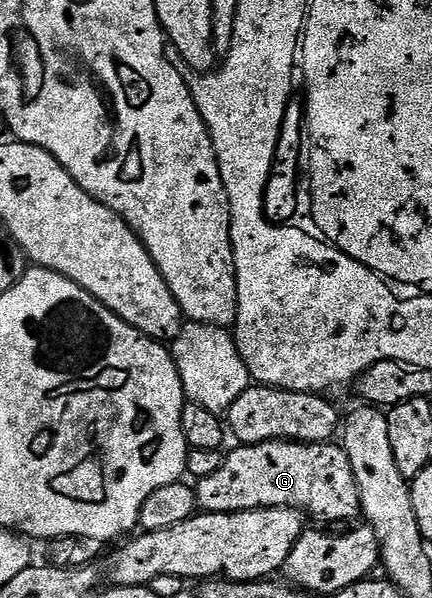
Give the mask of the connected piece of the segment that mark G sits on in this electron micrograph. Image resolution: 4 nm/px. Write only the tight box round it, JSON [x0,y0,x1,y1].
[197,442,362,522]

